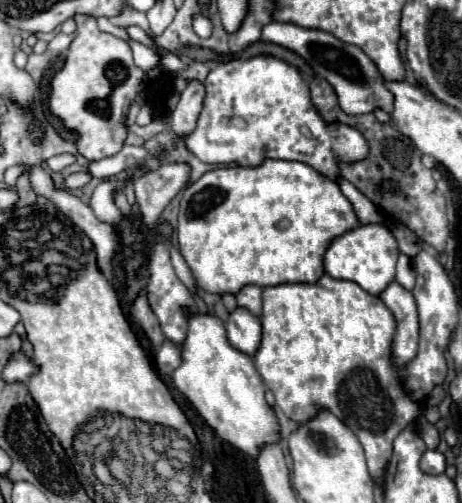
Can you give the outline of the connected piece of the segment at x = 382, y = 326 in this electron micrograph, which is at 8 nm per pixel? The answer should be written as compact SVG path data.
M324 274L316 284L278 284L262 290L262 344L254 354L254 366L264 384L274 392L276 406L294 422L314 418L318 408L334 412L360 438L372 478L384 476L396 436L416 420L422 410L398 386L390 366L390 344L396 330L392 312L378 296L368 294L356 282L336 280Z

